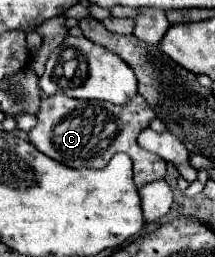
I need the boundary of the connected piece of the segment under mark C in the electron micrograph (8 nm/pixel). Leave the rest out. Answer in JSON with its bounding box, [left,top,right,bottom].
[28,93,168,189]

